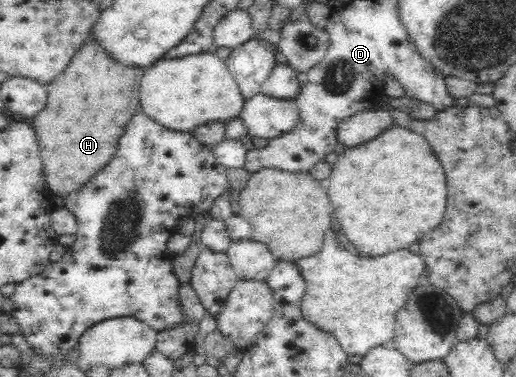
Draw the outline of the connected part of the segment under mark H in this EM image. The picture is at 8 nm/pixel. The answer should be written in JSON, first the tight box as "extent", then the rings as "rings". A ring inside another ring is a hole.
{"extent":[31,37,153,197],"rings":[[[96,37],[83,42],[76,50],[70,64],[62,74],[47,84],[48,103],[37,113],[31,122],[34,126],[46,183],[54,196],[65,197],[67,193],[82,187],[106,162],[116,153],[120,137],[124,134],[126,124],[140,105],[140,89],[145,74],[153,65],[125,65],[108,53],[107,48]]]}

